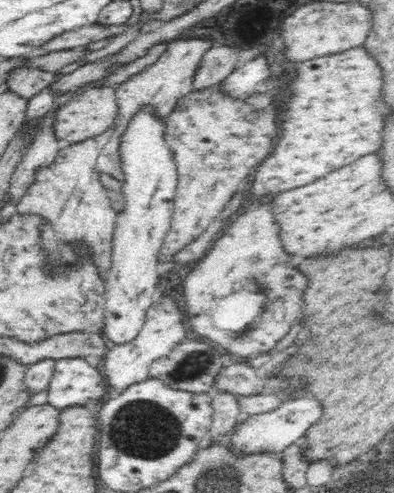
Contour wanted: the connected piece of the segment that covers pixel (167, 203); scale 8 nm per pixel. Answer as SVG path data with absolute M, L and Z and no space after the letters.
M145 105L133 115L122 135L119 149L123 180L119 183L124 207L116 216L113 231L112 263L105 277L106 308L99 332L114 345L129 343L141 331L147 309L153 305L157 280L162 275L158 261L164 237L171 227L175 193L177 193L177 167L173 152L164 135L165 121L156 116L152 105Z

